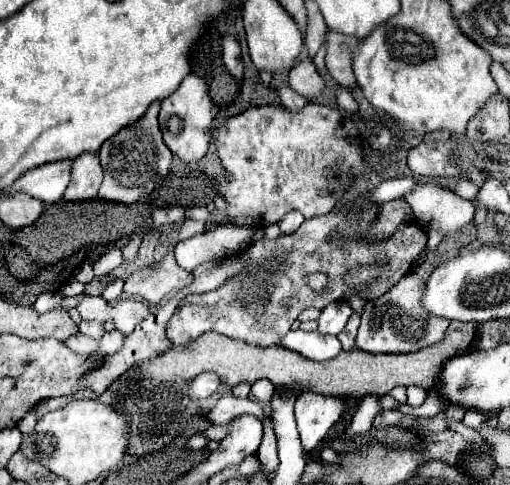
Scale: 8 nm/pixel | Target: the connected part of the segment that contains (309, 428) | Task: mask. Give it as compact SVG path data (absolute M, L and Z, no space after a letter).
M300 393L296 399L296 423L302 445L312 451L328 433L328 429L346 411L346 403L340 397L320 393Z

